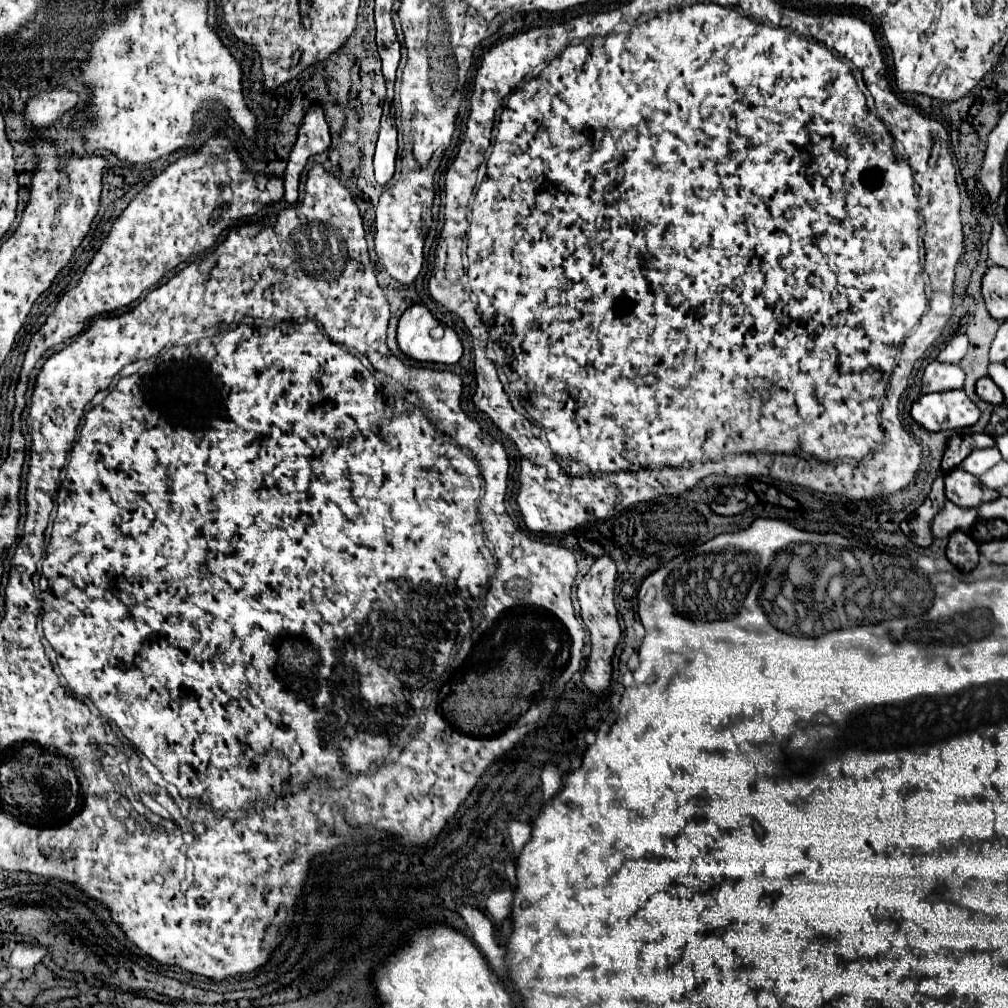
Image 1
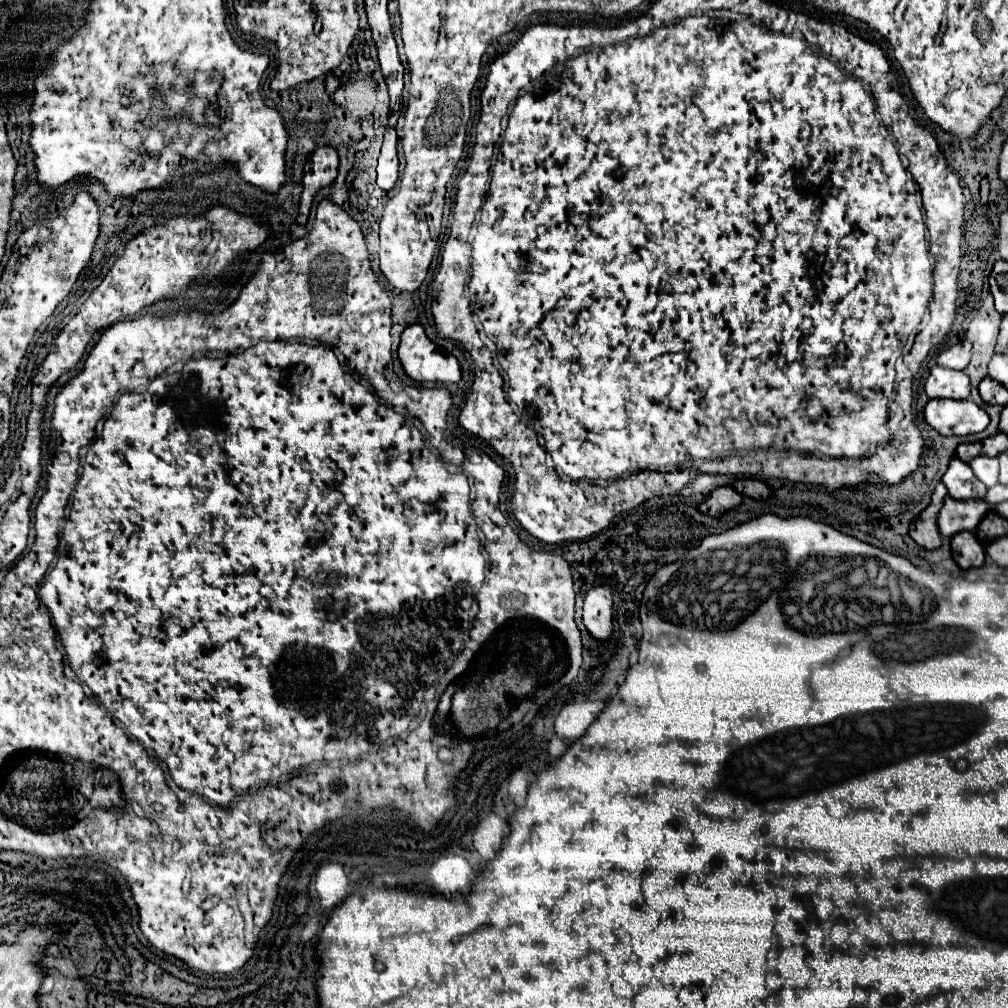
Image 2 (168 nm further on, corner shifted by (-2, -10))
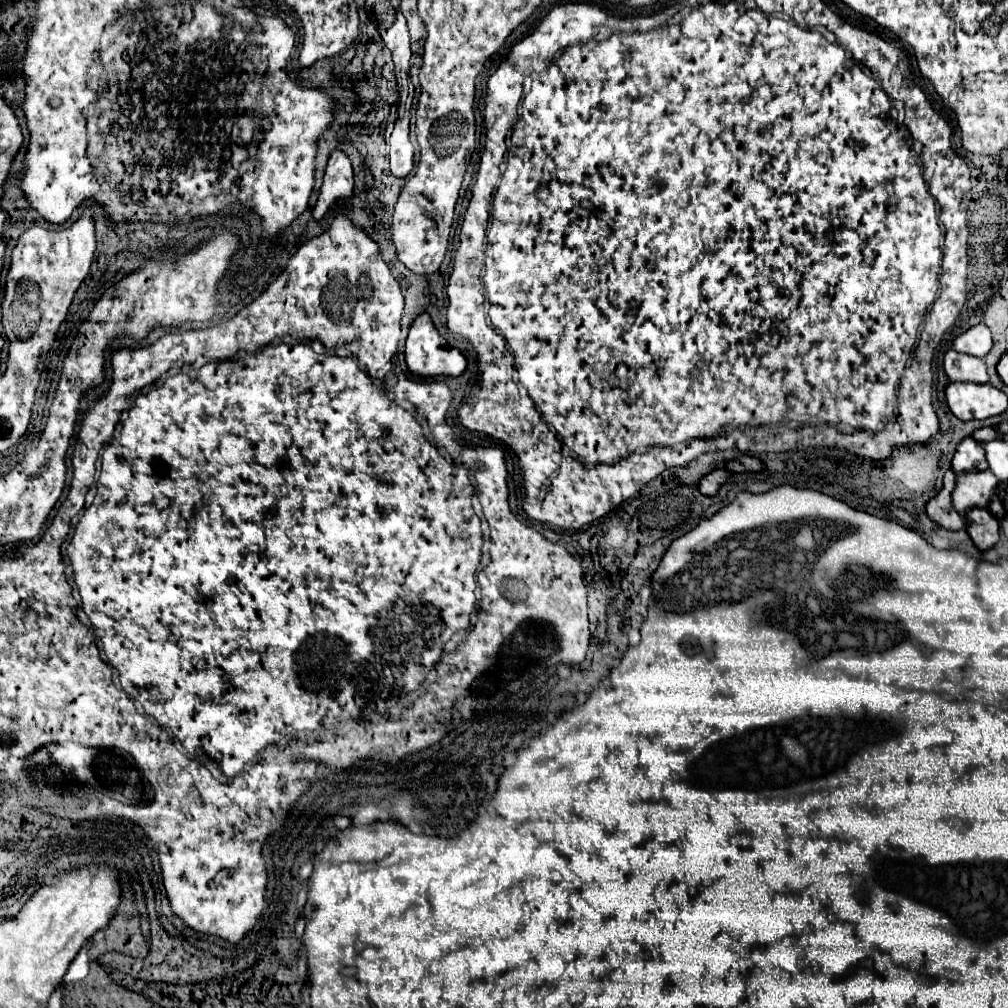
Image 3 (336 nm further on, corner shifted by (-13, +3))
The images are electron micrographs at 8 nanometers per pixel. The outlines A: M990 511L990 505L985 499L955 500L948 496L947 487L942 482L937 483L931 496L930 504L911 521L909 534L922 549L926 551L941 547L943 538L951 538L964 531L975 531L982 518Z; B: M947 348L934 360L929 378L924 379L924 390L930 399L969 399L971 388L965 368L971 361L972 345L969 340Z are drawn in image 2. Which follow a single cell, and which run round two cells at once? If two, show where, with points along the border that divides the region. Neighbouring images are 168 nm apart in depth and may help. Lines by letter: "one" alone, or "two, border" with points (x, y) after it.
A: two, border (947, 496), (942, 500), (942, 505), (937, 514), (938, 531), (944, 537)
B: two, border (933, 363), (948, 367), (963, 371)

